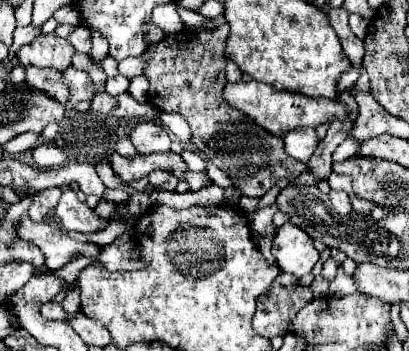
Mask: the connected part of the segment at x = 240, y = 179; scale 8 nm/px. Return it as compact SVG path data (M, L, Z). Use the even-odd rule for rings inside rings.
M221 24L211 32L191 32L183 30L177 34L167 34L161 42L151 44L149 50L149 60L143 70L143 74L149 80L149 92L147 92L147 102L159 108L161 112L177 112L181 114L189 126L191 126L191 144L205 154L219 170L223 170L231 182L251 198L261 198L265 194L265 170L269 164L269 170L273 178L297 178L301 172L305 172L305 164L293 162L281 146L281 138L269 134L263 130L259 124L255 124L247 114L241 110L233 108L227 104L223 98L223 88L227 84L225 80L225 40L229 36L229 26Z

